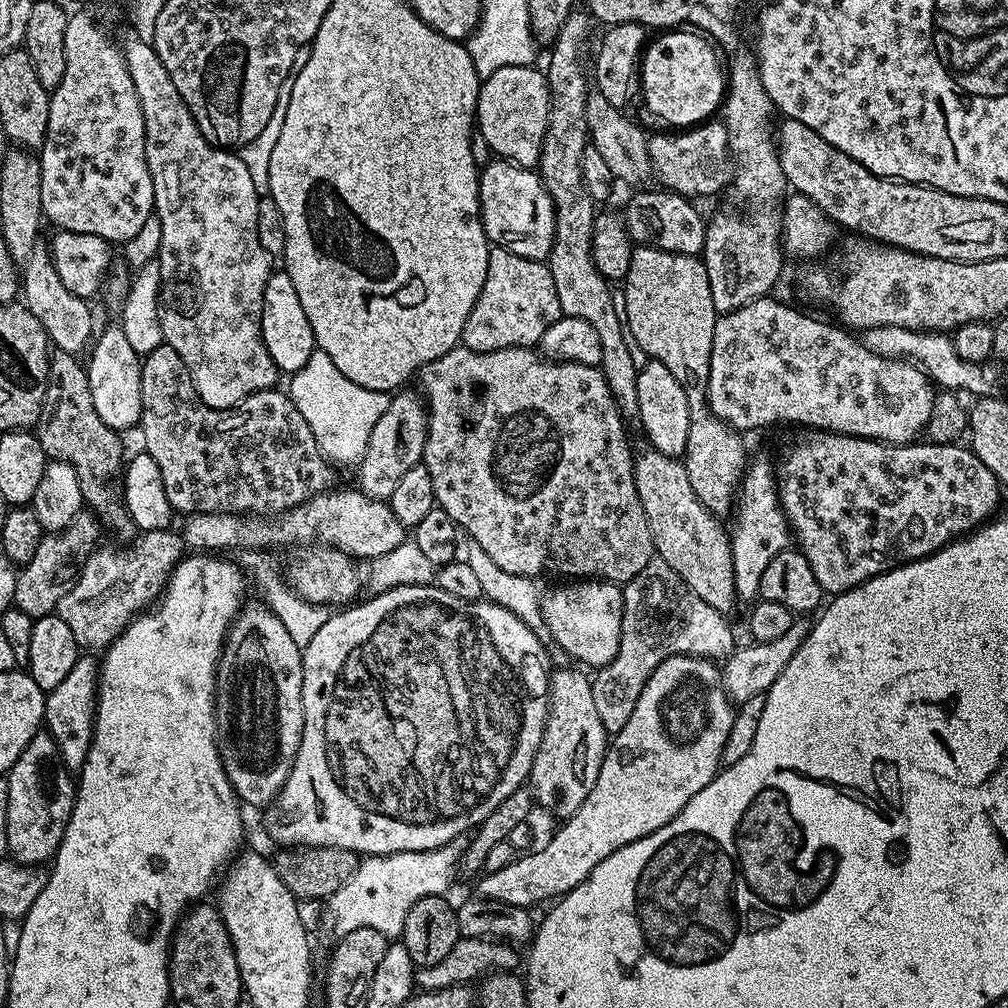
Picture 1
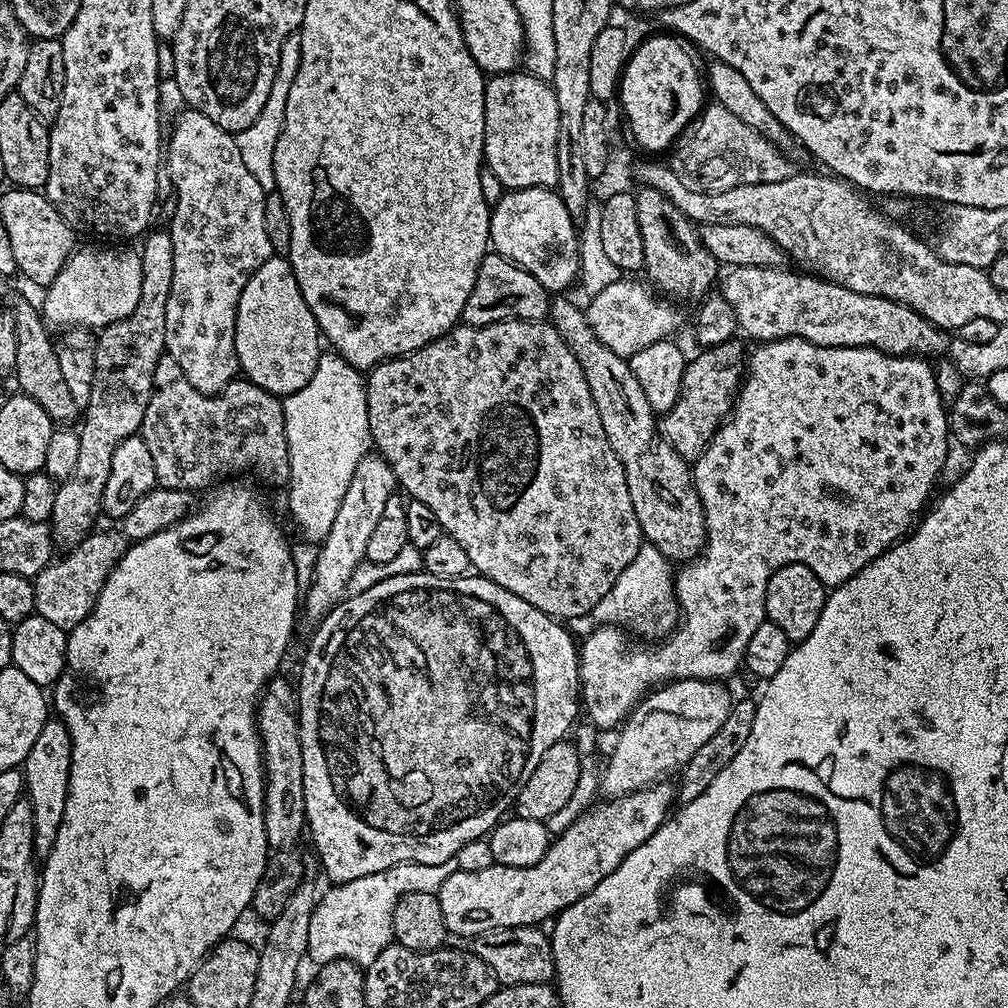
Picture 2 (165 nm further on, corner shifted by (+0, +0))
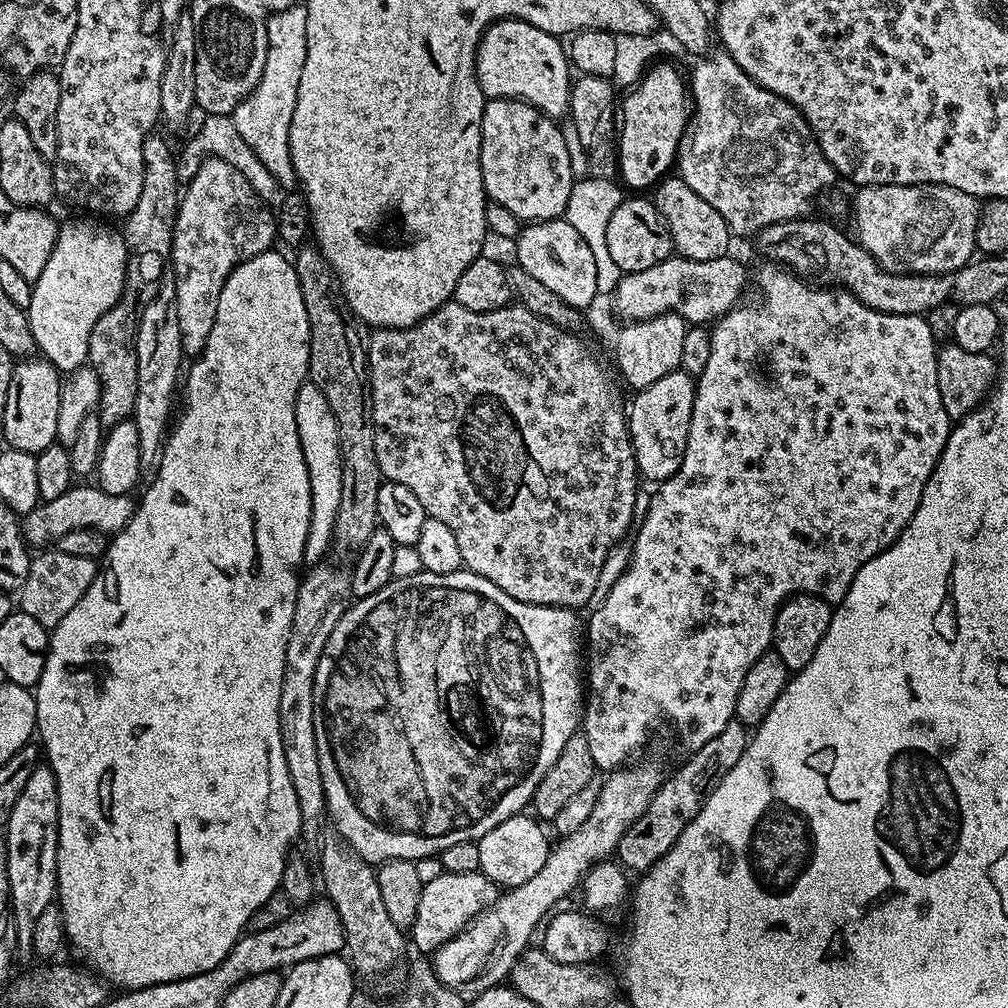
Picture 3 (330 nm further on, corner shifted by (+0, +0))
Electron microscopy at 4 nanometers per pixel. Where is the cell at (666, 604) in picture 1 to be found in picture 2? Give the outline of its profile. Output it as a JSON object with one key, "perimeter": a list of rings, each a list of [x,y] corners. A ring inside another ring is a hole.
{"perimeter":[[[647,542],[641,543],[634,561],[622,570],[614,586],[592,608],[590,616],[599,625],[623,627],[646,640],[662,640],[671,635],[682,617],[676,598],[674,570],[660,548]]]}

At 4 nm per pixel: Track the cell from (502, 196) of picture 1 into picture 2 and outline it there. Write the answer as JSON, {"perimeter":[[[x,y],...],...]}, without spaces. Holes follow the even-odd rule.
{"perimeter":[[[514,188],[505,191],[497,204],[490,208],[491,247],[499,256],[522,266],[549,293],[560,294],[580,275],[580,242],[574,217],[568,213],[559,191],[551,188]]]}

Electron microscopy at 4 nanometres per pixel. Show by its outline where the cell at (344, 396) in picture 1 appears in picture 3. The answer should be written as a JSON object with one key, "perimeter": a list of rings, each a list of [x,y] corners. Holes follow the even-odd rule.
{"perimeter":[[[310,382],[304,383],[296,395],[294,414],[298,422],[298,438],[302,442],[302,458],[306,458],[306,470],[310,474],[310,530],[306,534],[304,547],[304,564],[315,566],[329,555],[334,534],[334,518],[338,518],[338,505],[342,498],[342,454],[338,446],[338,426],[334,418],[334,410],[330,410],[330,402],[326,402],[322,390]]]}

